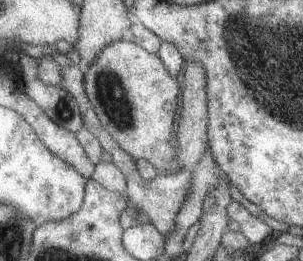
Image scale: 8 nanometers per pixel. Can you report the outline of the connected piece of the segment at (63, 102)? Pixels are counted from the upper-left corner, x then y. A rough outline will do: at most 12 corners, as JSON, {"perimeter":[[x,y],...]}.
{"perimeter":[[21,79],[51,121],[74,134],[83,128],[79,104],[60,86]]}

